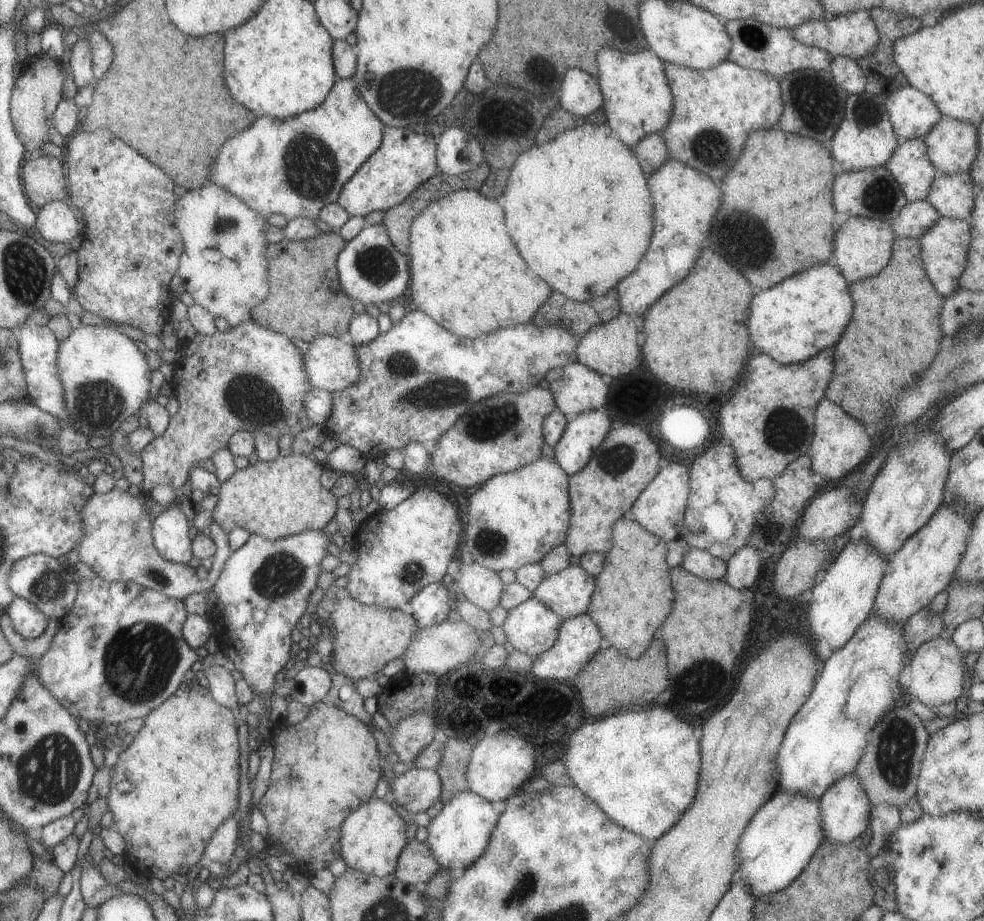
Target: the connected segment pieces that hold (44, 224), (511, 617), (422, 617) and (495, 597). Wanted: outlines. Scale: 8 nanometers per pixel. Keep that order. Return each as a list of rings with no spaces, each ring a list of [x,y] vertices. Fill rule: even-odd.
[[[52,201],[37,209],[36,230],[46,240],[68,243],[81,234],[78,220],[68,206],[68,201]]]
[[[536,597],[508,613],[503,630],[507,640],[519,651],[536,658],[557,642],[563,619]]]
[[[440,582],[425,586],[410,600],[407,610],[417,620],[419,628],[423,629],[446,621],[451,607],[450,594]]]
[[[462,562],[460,571],[461,576],[457,583],[462,599],[470,601],[474,609],[482,608],[487,613],[500,606],[506,585],[496,571],[476,562]]]

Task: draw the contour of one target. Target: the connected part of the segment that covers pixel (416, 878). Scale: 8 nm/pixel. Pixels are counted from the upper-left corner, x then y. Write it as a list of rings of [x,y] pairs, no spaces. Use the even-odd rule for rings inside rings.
[[[413,838],[402,849],[394,875],[406,884],[421,887],[427,884],[441,867],[426,842]]]

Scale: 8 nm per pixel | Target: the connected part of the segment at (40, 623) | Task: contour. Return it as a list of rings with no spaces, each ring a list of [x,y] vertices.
[[[16,596],[6,610],[5,621],[12,622],[15,631],[30,640],[40,636],[48,626],[48,617],[36,604]]]

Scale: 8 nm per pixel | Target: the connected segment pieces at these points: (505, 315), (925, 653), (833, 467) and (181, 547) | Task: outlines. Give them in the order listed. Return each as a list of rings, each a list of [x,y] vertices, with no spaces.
[[[463,189],[431,202],[413,220],[410,229],[410,295],[412,307],[424,311],[446,330],[458,336],[490,334],[504,326],[532,322],[538,308],[550,298],[552,288],[538,278],[520,256],[510,234],[506,232],[504,210],[480,190]]]
[[[939,635],[922,643],[911,658],[909,665],[912,681],[906,690],[910,692],[913,701],[918,700],[936,710],[940,705],[959,700],[958,698],[962,696],[966,678],[965,659],[963,652],[956,646],[951,636]]]
[[[824,397],[815,412],[815,433],[808,451],[813,471],[818,472],[826,481],[850,476],[851,472],[867,462],[866,458],[870,456],[872,431],[833,400]]]
[[[178,502],[162,512],[153,522],[153,543],[160,556],[175,563],[189,564],[193,550],[190,522]]]

